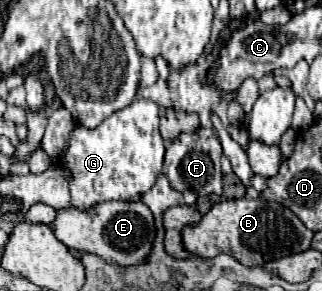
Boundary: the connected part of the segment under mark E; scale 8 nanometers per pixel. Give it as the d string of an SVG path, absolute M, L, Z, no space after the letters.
M142 201L100 203L94 211L74 211L74 207L60 209L54 219L54 235L70 251L94 253L110 265L132 267L146 263L154 245L156 225L152 211Z

